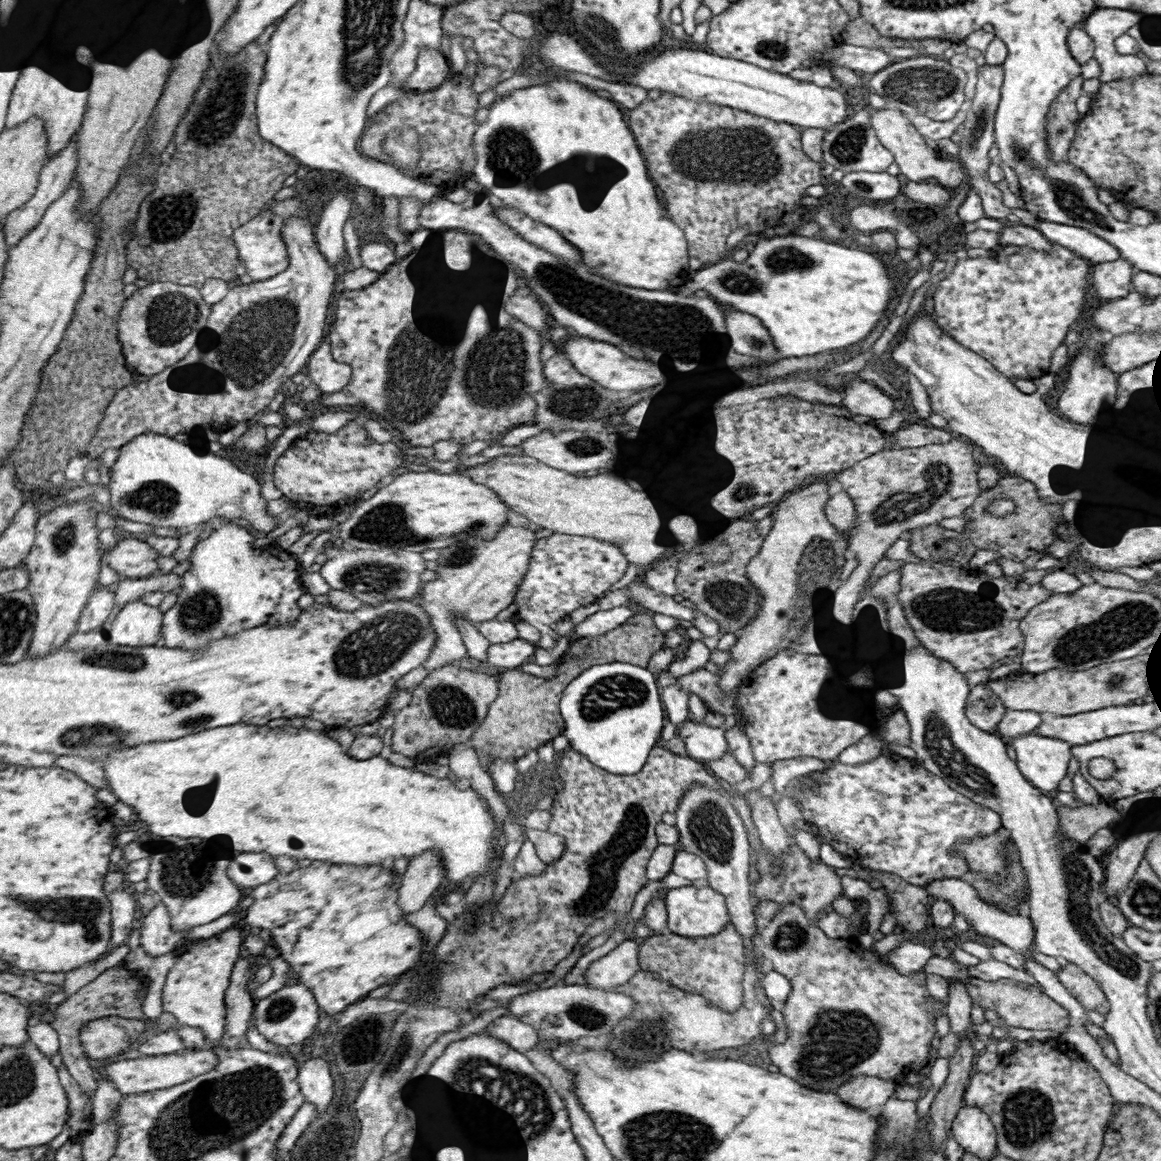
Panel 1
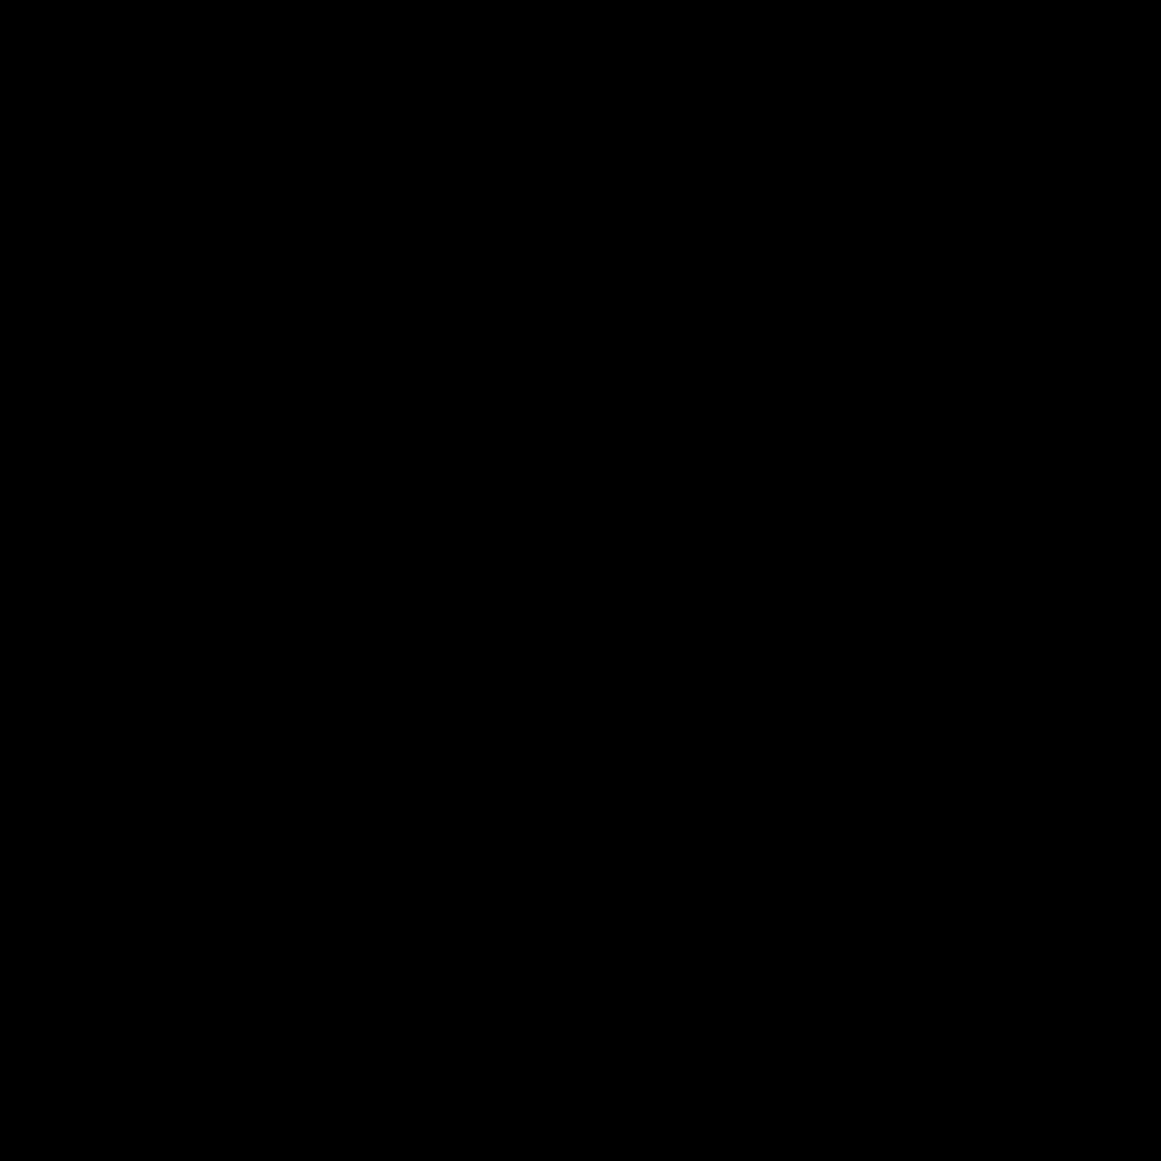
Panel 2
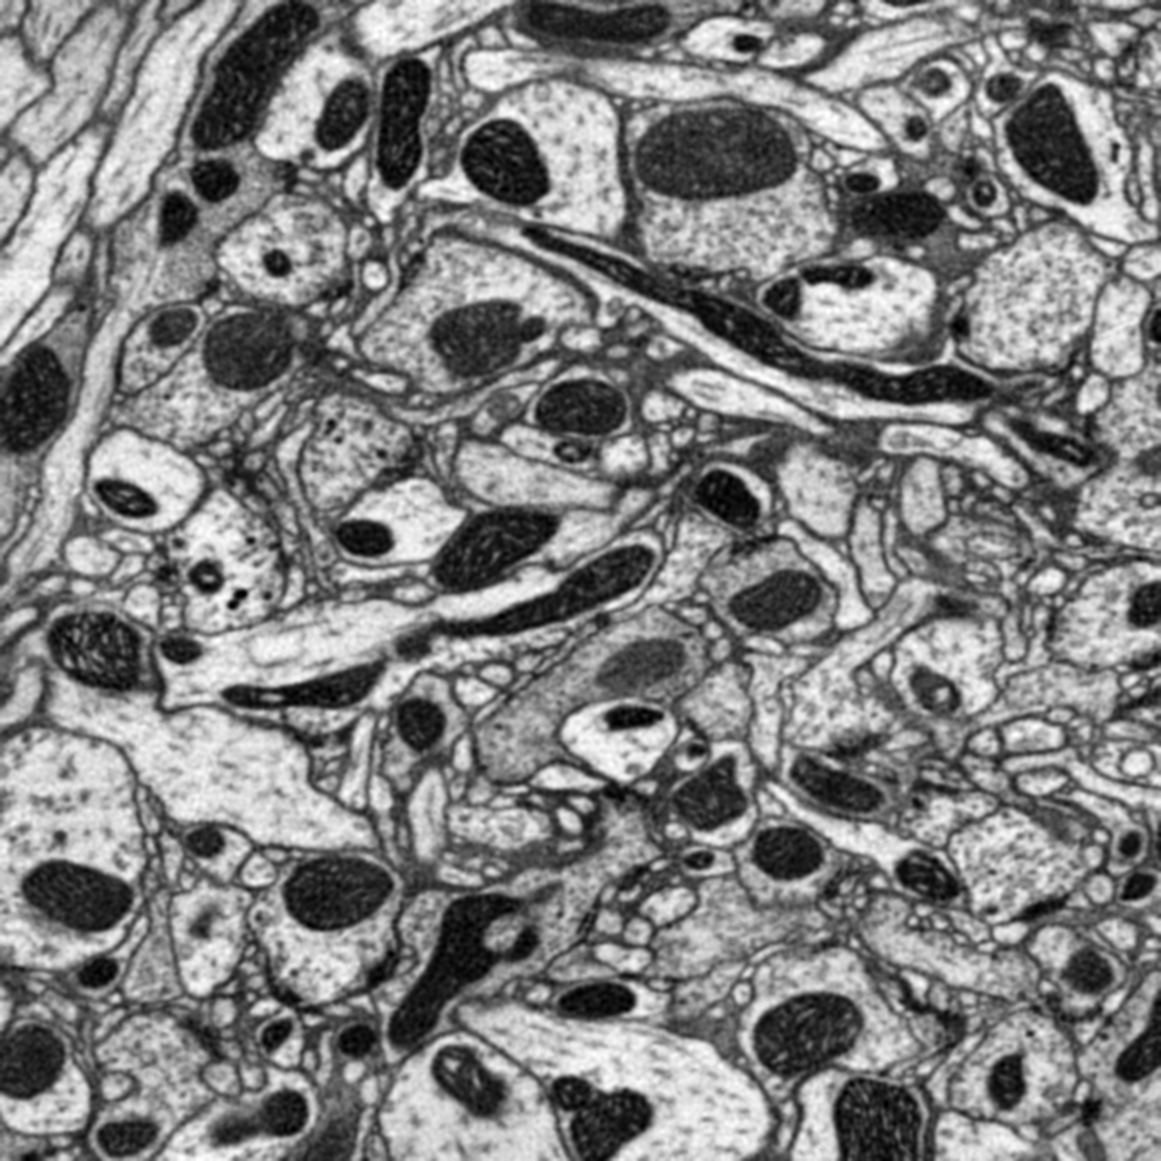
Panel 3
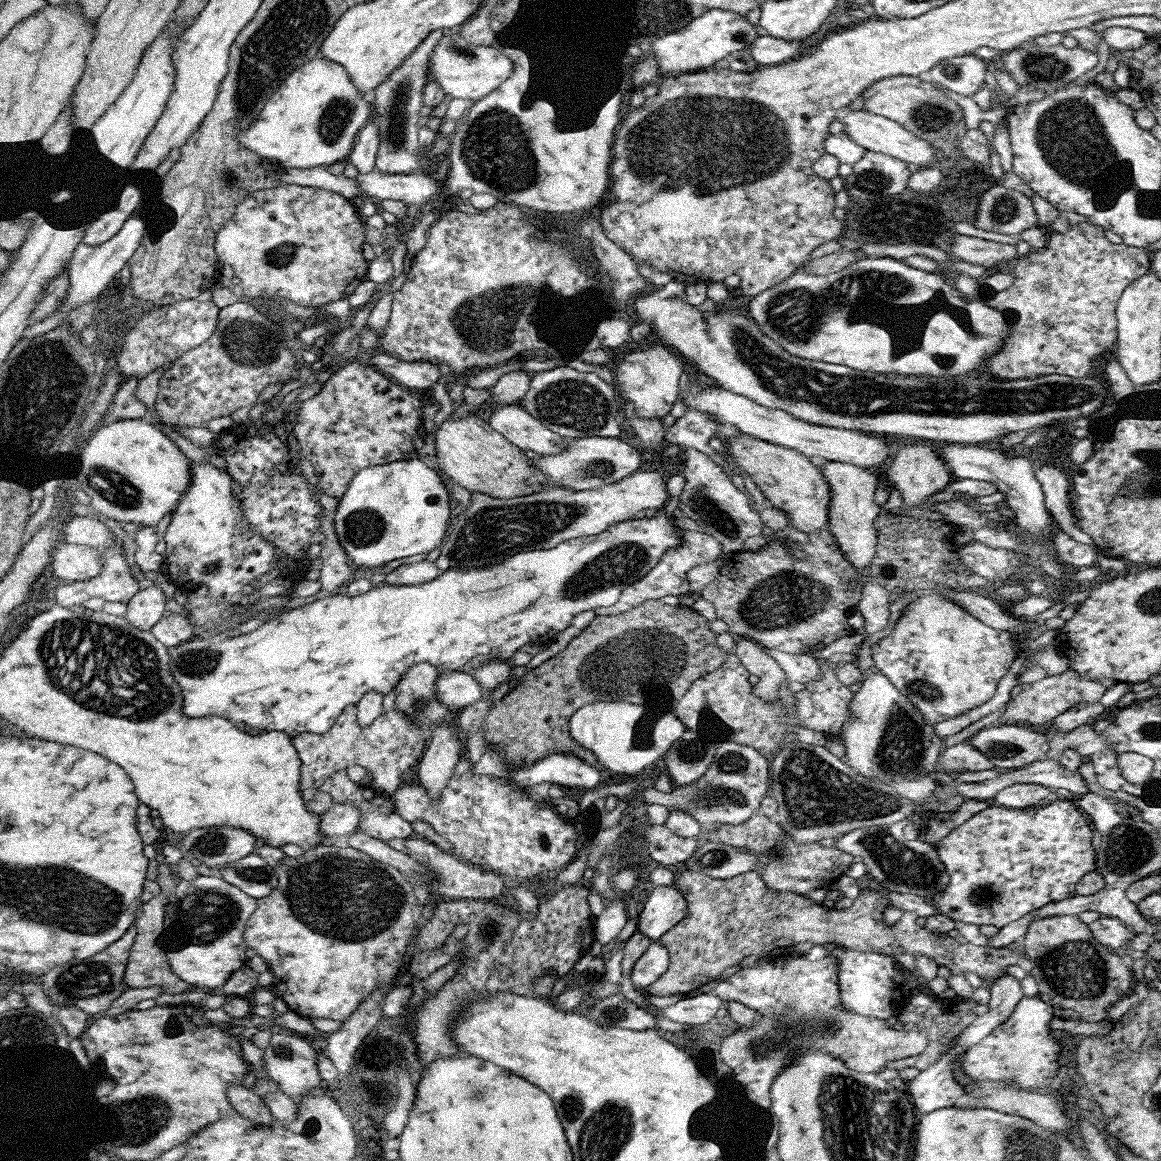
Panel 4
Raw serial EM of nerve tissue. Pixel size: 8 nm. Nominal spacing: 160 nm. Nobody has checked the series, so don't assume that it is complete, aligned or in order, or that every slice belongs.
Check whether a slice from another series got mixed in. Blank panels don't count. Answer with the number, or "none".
none

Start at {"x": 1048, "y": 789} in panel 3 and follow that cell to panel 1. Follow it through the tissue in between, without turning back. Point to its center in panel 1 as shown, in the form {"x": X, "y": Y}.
{"x": 1042, "y": 761}

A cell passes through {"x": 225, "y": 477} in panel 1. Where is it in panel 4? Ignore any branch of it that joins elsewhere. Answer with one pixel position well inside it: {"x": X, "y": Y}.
{"x": 129, "y": 468}

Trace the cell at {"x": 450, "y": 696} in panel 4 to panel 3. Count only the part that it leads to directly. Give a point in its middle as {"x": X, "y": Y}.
{"x": 470, "y": 692}

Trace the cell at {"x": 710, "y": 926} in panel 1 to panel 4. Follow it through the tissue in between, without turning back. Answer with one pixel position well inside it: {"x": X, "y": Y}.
{"x": 664, "y": 908}

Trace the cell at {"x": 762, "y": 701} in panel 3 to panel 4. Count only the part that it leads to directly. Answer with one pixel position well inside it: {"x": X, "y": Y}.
{"x": 758, "y": 663}

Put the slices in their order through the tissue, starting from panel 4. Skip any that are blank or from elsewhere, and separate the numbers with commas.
4, 3, 1

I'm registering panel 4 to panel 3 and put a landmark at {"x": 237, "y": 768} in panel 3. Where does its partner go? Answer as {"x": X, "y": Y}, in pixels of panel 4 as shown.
{"x": 236, "y": 779}

